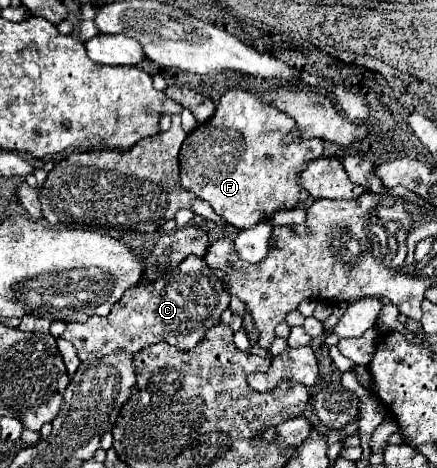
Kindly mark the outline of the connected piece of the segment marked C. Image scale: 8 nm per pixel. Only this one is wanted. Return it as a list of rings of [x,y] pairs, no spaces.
[[[188,256],[174,272],[150,284],[138,284],[112,306],[106,318],[90,316],[84,324],[70,322],[62,338],[74,344],[80,360],[92,360],[128,350],[136,354],[156,342],[168,342],[182,350],[192,350],[206,330],[220,324],[220,314],[228,308],[230,294],[210,272],[204,258]]]

